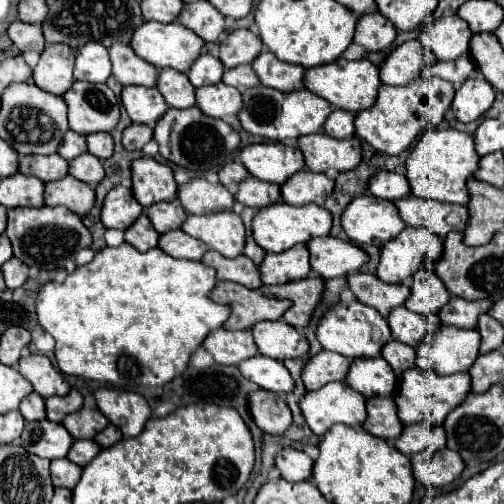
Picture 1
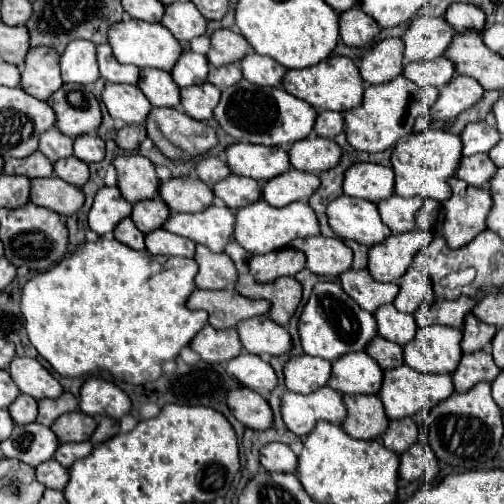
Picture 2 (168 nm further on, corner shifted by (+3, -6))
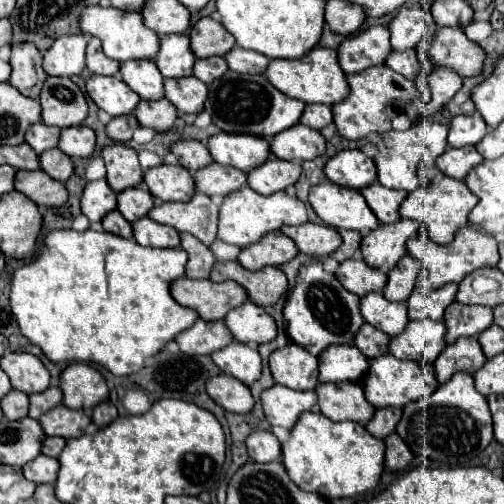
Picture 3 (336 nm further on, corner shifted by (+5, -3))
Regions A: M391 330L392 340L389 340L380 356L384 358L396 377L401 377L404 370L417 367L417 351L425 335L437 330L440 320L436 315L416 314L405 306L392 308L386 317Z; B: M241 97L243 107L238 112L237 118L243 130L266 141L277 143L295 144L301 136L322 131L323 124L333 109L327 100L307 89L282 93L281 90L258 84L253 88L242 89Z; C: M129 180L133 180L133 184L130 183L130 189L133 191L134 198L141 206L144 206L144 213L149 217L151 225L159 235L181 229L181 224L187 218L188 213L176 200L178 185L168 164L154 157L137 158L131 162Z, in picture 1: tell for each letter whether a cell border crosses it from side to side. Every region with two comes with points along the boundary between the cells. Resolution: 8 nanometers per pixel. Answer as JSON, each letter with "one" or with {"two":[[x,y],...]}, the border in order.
{"A":{"two":[[392,339],[402,341],[415,349]]},"B":"one","C":{"two":[[175,200],[159,201],[145,208]]}}

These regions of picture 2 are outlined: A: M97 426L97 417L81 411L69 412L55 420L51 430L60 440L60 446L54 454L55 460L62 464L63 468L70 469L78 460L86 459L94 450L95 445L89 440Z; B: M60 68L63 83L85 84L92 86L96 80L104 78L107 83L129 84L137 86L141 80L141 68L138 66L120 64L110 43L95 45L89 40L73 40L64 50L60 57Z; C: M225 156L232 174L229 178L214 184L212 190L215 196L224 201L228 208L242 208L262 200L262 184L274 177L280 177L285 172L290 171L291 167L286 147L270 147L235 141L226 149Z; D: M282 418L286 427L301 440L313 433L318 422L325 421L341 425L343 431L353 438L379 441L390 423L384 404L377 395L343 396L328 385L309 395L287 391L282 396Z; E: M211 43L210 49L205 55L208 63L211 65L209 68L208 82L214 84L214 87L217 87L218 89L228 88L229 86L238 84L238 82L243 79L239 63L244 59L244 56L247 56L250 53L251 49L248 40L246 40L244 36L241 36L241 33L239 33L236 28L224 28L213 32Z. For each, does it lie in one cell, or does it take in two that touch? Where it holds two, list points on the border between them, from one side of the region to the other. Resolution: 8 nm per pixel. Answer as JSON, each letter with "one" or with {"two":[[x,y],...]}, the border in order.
{"A":{"two":[[88,441],[74,442],[60,443]]},"B":{"two":[[97,45],[96,59],[101,77]]},"C":{"two":[[232,173],[251,177],[262,183]]},"D":{"two":[[344,396],[346,414],[341,425]]},"E":{"two":[[238,65],[236,63],[227,63],[220,66],[211,66]]}}

